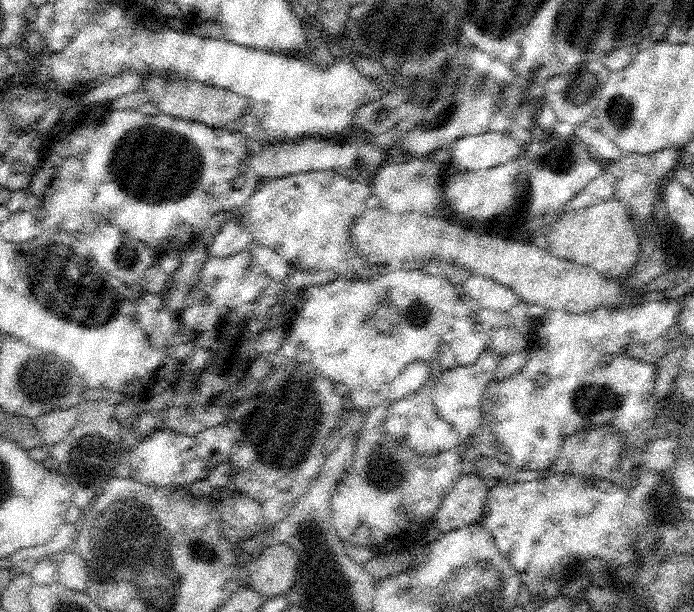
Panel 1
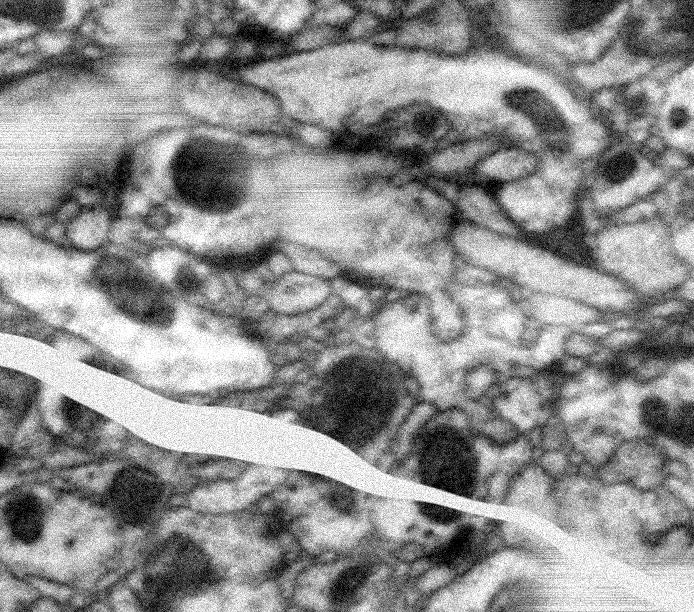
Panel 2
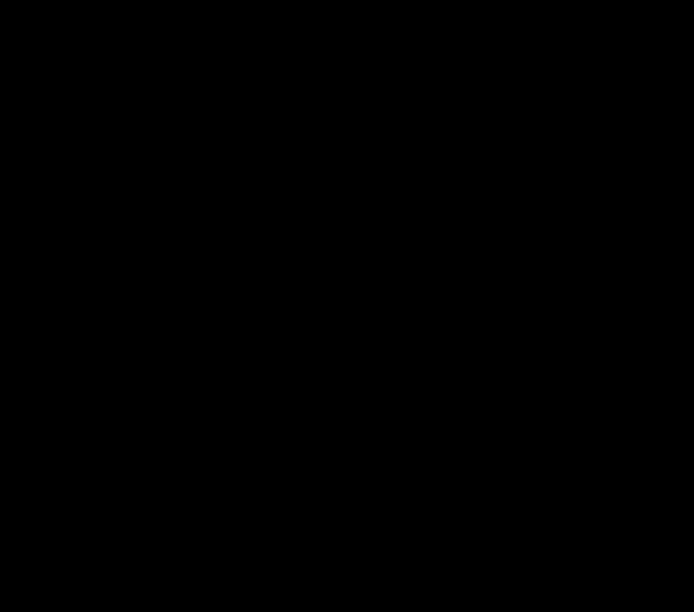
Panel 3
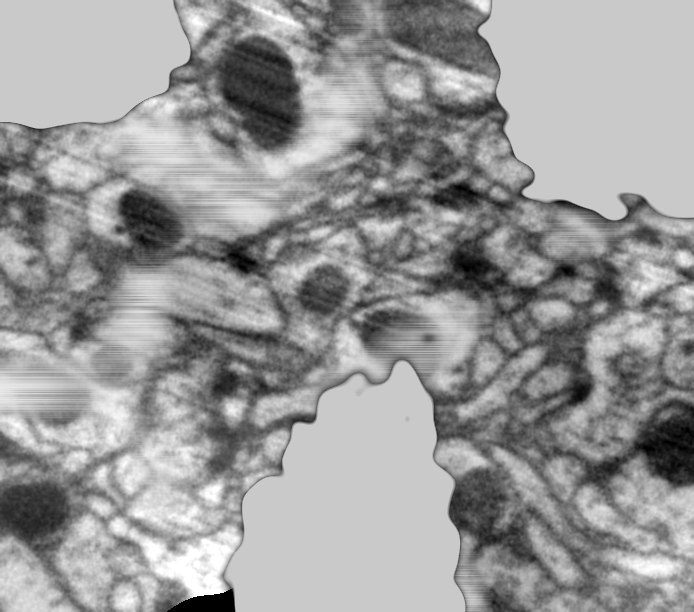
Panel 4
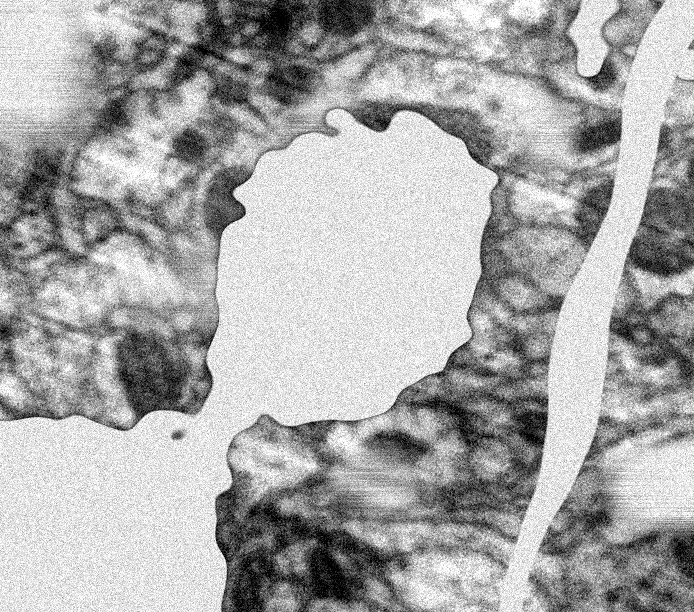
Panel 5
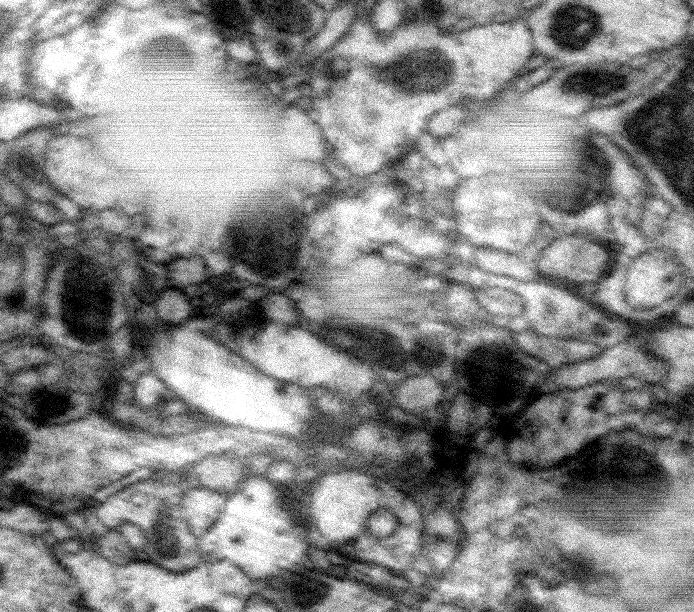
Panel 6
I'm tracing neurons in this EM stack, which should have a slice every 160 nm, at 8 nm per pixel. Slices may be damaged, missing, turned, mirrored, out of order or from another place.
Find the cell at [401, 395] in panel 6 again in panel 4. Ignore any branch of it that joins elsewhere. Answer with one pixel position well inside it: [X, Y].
[490, 359]

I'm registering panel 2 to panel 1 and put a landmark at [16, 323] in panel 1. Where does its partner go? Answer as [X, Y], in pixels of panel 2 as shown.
[81, 322]

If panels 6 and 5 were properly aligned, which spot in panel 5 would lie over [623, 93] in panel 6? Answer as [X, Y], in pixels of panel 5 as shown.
[690, 146]

